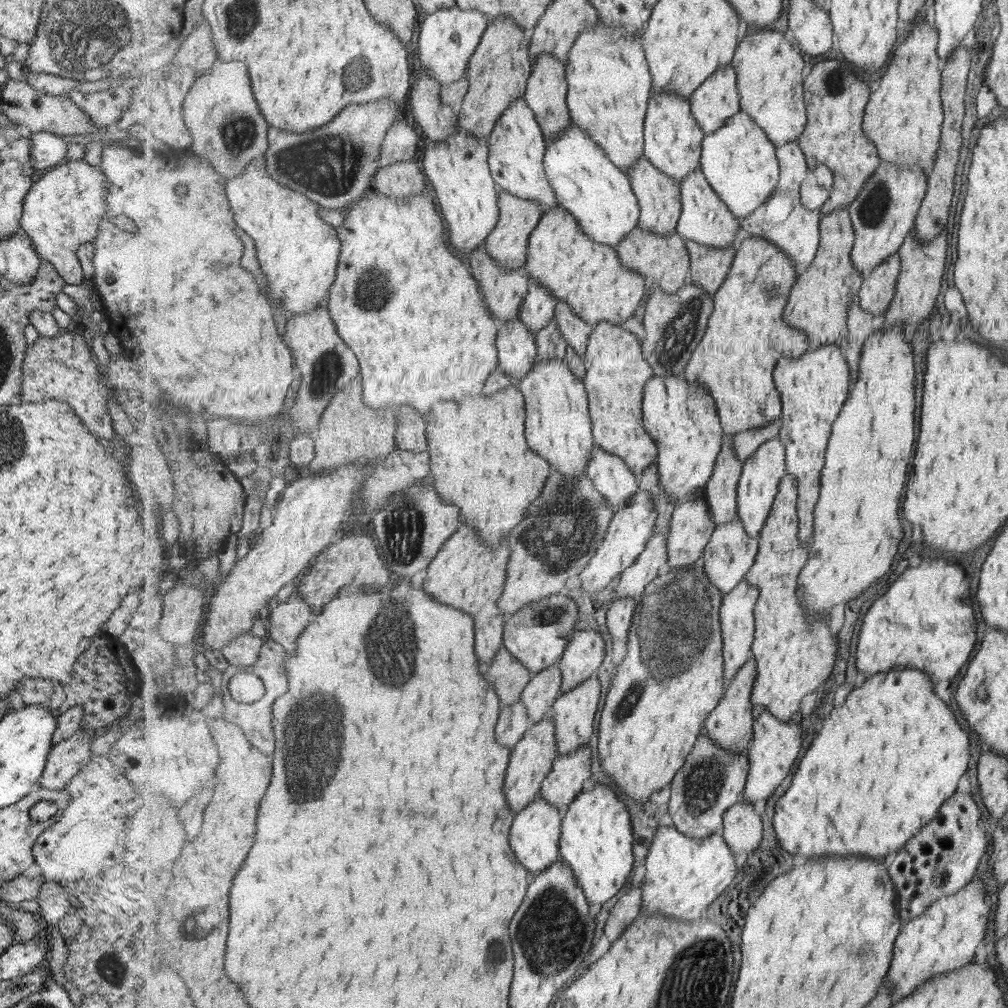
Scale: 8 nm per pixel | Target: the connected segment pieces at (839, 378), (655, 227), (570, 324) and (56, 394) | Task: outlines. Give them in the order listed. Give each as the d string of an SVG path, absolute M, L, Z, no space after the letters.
M837 344L811 348L801 358L783 358L777 363L774 380L782 392L783 426L779 438L786 445L788 472L798 480L799 538L808 548L813 544L815 509L822 491L822 472L835 419L849 398L853 382L845 351Z
M643 155L630 170L630 181L635 194L641 204L641 216L639 227L644 230L668 235L677 230L680 216L682 215L682 187L671 175L657 168L647 157Z
M564 300L558 301L555 319L558 320L559 328L567 339L568 348L575 349L579 356L584 357L588 352L590 336L595 325L583 320Z
M63 330L55 337L37 337L33 344L26 346L22 364L22 382L20 385L23 404L47 399L55 399L69 405L69 410L79 416L83 426L97 438L113 438L109 410L108 394L101 386L100 368L91 349L83 337L72 331Z

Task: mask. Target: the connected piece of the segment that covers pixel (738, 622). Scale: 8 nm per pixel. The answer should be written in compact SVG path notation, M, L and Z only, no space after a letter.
M745 578L733 591L724 595L721 607L721 624L724 640L724 657L726 660L726 686L738 675L741 668L754 656L753 643L756 637L755 607L760 597L760 588L748 583Z

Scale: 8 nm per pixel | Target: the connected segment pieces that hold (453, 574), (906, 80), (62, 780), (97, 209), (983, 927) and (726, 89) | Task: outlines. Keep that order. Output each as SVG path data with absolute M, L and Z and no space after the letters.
M462 525L443 545L443 552L433 559L421 586L442 603L468 612L475 622L476 648L480 664L495 658L504 646L504 634L508 617L498 605L504 595L508 564L512 555L509 541L497 548L488 545L475 527Z
M927 20L915 23L908 35L900 40L884 75L880 78L878 88L870 96L863 128L877 145L881 163L887 161L898 167L921 167L927 174L931 173L942 142L942 126L946 118L942 99L944 62L938 53L939 35L936 23L929 24Z
M77 729L71 736L53 745L46 756L46 763L35 786L49 790L63 789L68 780L90 761L89 751L93 737Z
M83 159L66 160L60 165L45 170L25 193L18 226L25 231L41 261L51 263L66 284L82 284L84 280L76 257L76 250L80 244L90 242L97 236L97 226L103 216L103 196L108 190L108 185L104 174L98 167L90 166Z
M977 877L955 895L936 901L921 916L902 927L894 946L894 960L886 982L895 1002L911 996L922 984L947 972L967 967L987 934L989 904L985 882Z
M732 64L714 72L692 95L694 117L706 134L725 127L742 110L738 73Z

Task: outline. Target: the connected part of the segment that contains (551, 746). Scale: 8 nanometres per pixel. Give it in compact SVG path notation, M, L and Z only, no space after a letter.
M549 714L529 728L511 753L507 780L505 780L505 794L515 814L527 808L541 796L544 780L553 770L558 755L556 720L552 719L551 714Z

